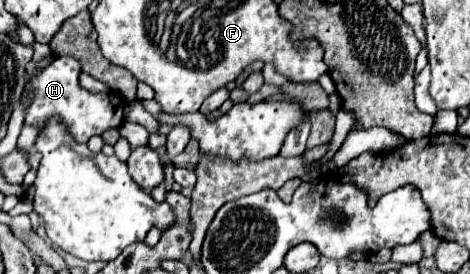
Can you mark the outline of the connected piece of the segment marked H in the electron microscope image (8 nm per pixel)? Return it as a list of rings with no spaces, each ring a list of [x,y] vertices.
[[[57,56],[47,68],[43,68],[35,78],[27,82],[27,92],[31,94],[31,102],[25,108],[25,124],[35,126],[39,132],[45,128],[45,122],[53,116],[65,122],[69,134],[77,142],[87,142],[95,134],[103,134],[109,128],[119,128],[123,122],[125,102],[121,96],[113,92],[93,94],[79,84],[81,66],[71,56]]]

